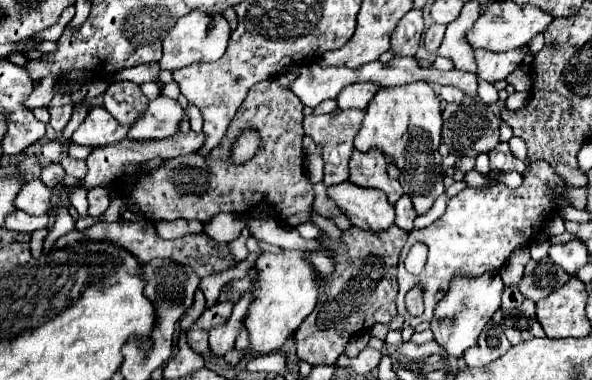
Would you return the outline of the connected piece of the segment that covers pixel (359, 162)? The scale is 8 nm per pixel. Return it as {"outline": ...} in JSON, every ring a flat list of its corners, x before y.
{"outline":[[354,150,350,158,350,182,358,186,378,188,386,194,388,202,394,204,404,192,400,190,400,182,386,174,386,168,388,162,380,150,372,150,372,154,360,154]]}

